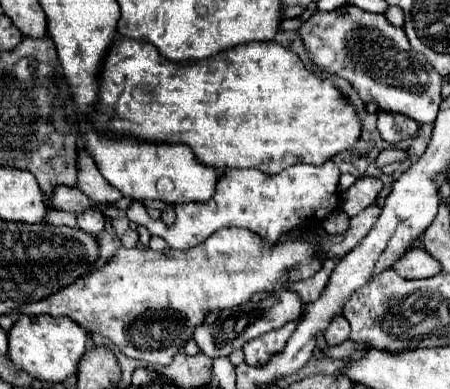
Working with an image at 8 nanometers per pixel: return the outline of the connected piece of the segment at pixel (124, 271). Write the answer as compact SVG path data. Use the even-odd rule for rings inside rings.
M219 229L211 237L207 237L203 243L179 251L179 249L165 249L165 251L153 251L149 247L145 249L127 249L121 247L115 251L115 255L99 269L89 269L83 277L75 279L71 285L61 287L57 293L49 295L43 301L29 303L27 307L17 309L25 315L53 315L53 317L71 317L75 319L83 329L89 333L99 333L107 337L123 355L167 365L171 363L173 355L185 345L187 339L191 339L193 329L203 323L203 317L213 309L227 309L235 307L239 303L249 301L255 293L271 293L277 289L277 285L283 287L287 279L299 281L315 275L321 267L321 259L315 257L315 245L307 241L287 241L277 245L263 245L261 239L247 231L247 229Z

